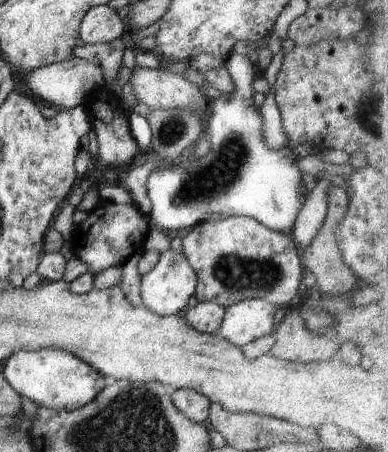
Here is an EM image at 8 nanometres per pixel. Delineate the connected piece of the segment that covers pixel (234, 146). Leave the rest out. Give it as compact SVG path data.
M232 52L224 61L223 66L231 76L234 88L231 93L221 94L208 103L205 115L206 130L209 134L211 149L204 156L185 164L182 170L175 163L170 168L155 168L146 181L146 192L151 203L149 219L155 223L155 228L165 234L175 235L181 229L191 229L195 224L216 222L229 216L243 216L254 219L270 230L291 236L297 227L299 212L306 209L308 189L304 173L297 166L293 146L270 148L264 134L264 123L260 111L252 102L253 80L262 76L257 64L251 62L246 55Z

